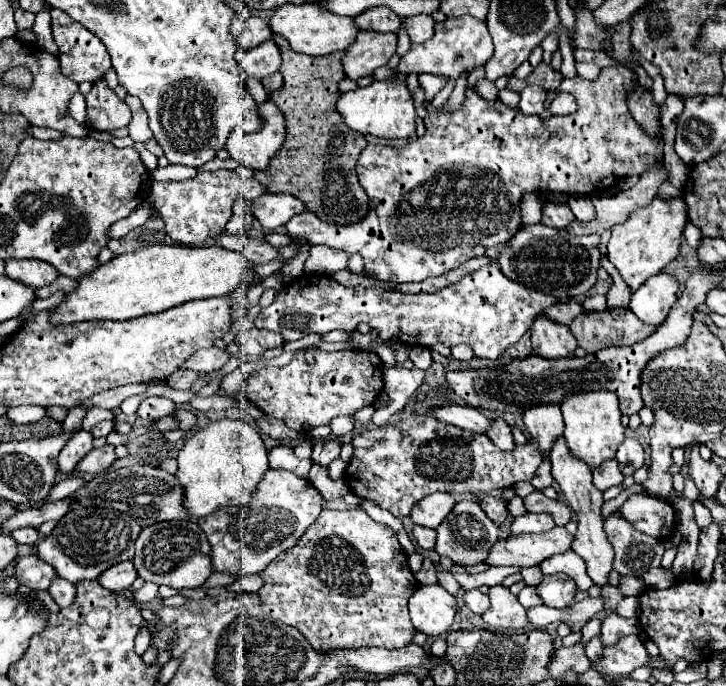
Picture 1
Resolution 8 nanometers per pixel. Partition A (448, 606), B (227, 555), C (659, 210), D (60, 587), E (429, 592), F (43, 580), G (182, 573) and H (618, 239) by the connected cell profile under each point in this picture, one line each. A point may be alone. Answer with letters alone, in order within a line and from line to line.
A E
B
C H
D
F
G

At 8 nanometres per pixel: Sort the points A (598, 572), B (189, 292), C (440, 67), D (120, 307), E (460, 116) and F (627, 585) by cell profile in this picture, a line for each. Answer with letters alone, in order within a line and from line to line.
A
B D
C
E
F

